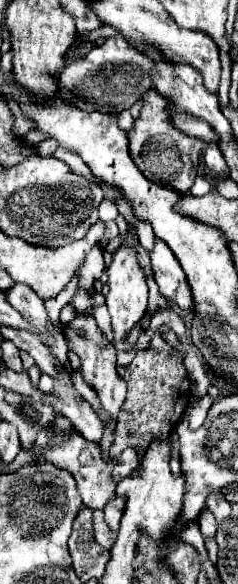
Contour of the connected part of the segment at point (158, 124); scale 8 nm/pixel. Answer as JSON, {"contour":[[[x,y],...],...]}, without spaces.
{"contour":[[[151,89],[143,95],[143,111],[135,121],[133,131],[129,131],[129,153],[145,177],[161,185],[169,185],[179,193],[187,193],[197,177],[199,155],[203,147],[205,141],[189,137],[173,125],[169,103],[157,89]]]}

